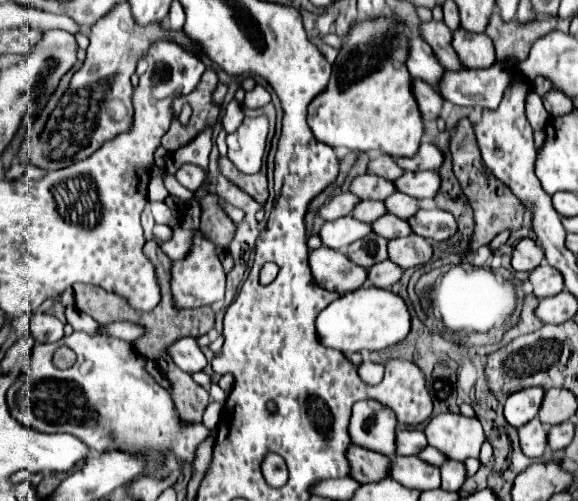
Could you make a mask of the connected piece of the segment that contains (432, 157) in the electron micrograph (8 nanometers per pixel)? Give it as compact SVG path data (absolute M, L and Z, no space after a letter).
M422 142L416 156L396 158L396 164L400 164L400 168L412 170L412 172L416 172L416 170L438 170L442 164L442 154L434 144Z

